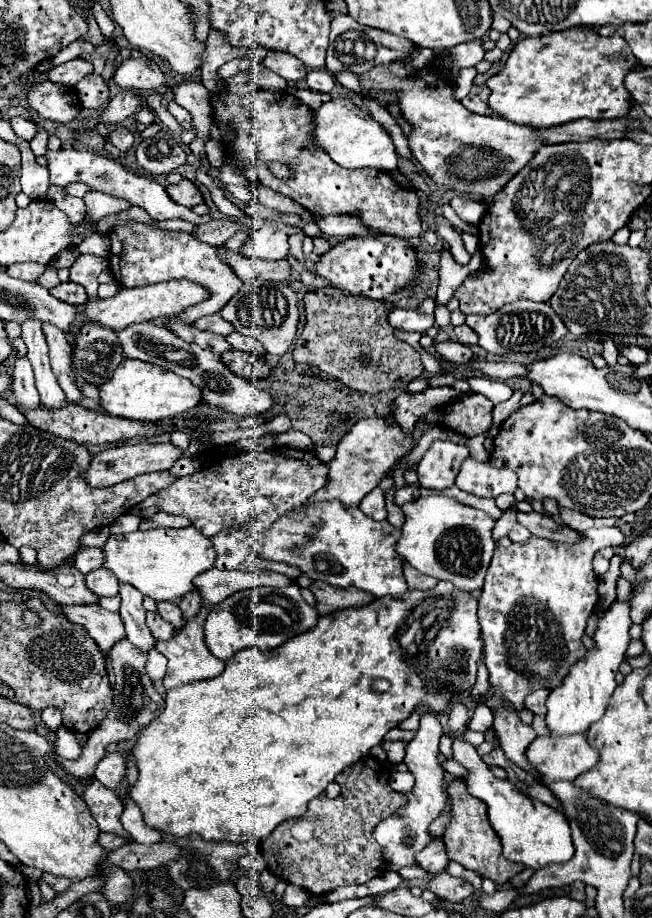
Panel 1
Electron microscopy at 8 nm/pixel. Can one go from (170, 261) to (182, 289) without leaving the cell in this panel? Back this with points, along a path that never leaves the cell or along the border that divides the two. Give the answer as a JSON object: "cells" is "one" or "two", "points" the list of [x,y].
{"cells":"two","points":[[151,285],[174,279],[187,279],[201,284],[201,286],[209,290],[210,294]]}

